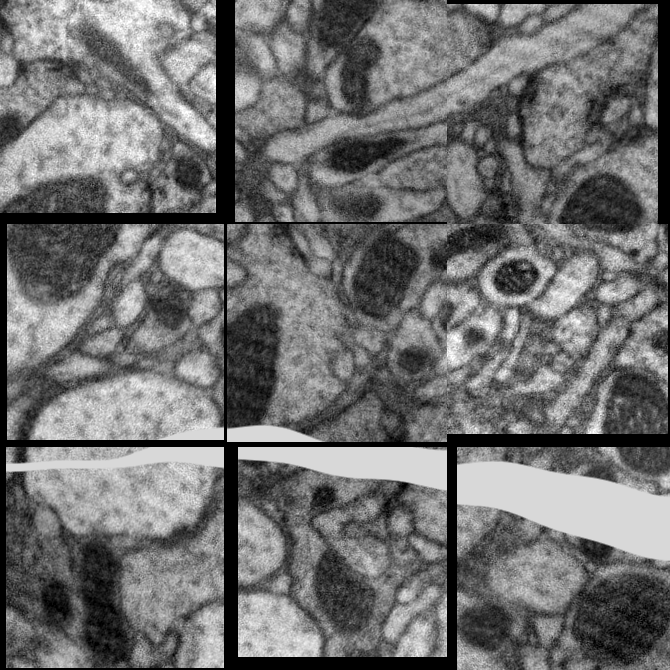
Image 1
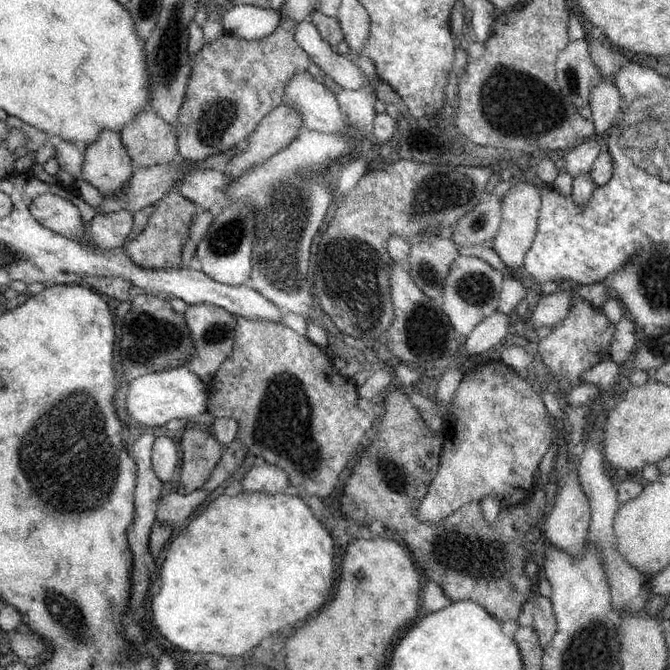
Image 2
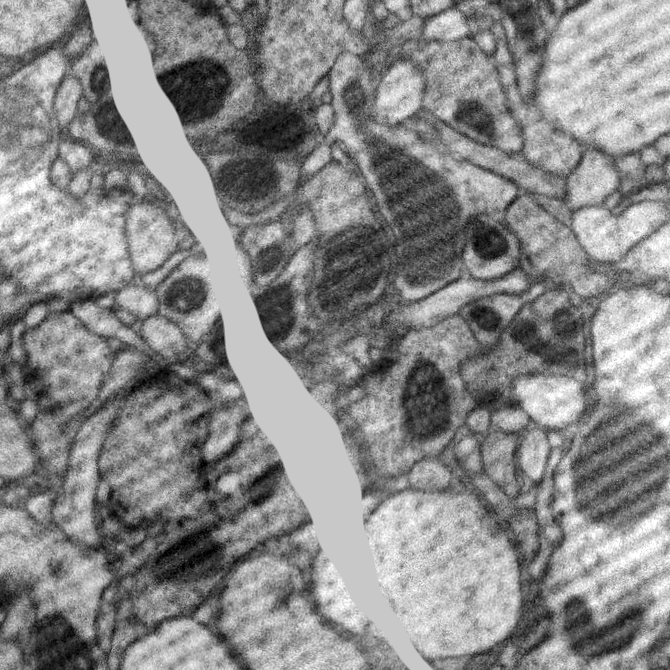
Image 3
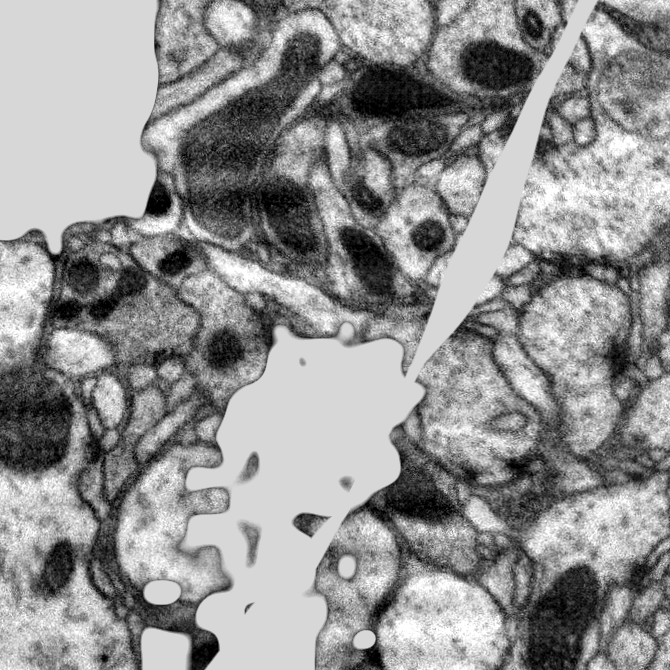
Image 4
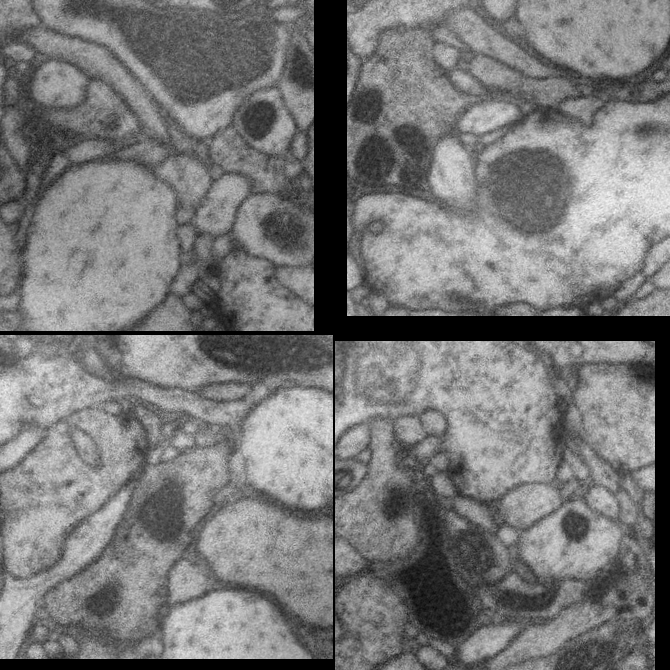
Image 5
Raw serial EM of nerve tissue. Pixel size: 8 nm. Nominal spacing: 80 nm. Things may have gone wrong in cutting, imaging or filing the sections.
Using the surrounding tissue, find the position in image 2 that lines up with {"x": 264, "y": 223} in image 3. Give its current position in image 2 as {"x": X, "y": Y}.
{"x": 430, "y": 229}

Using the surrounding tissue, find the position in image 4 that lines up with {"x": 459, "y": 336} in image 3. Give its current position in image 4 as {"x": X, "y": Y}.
{"x": 192, "y": 289}

